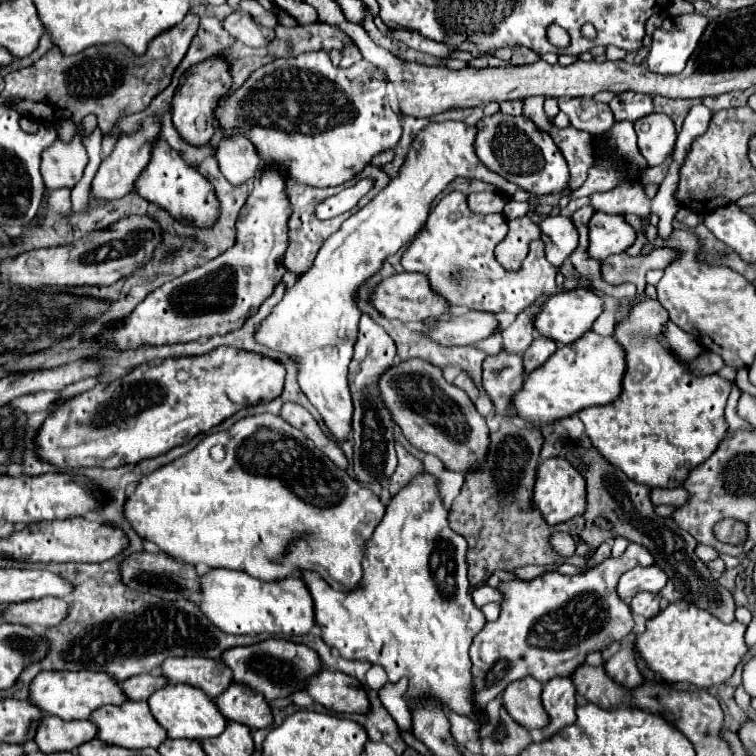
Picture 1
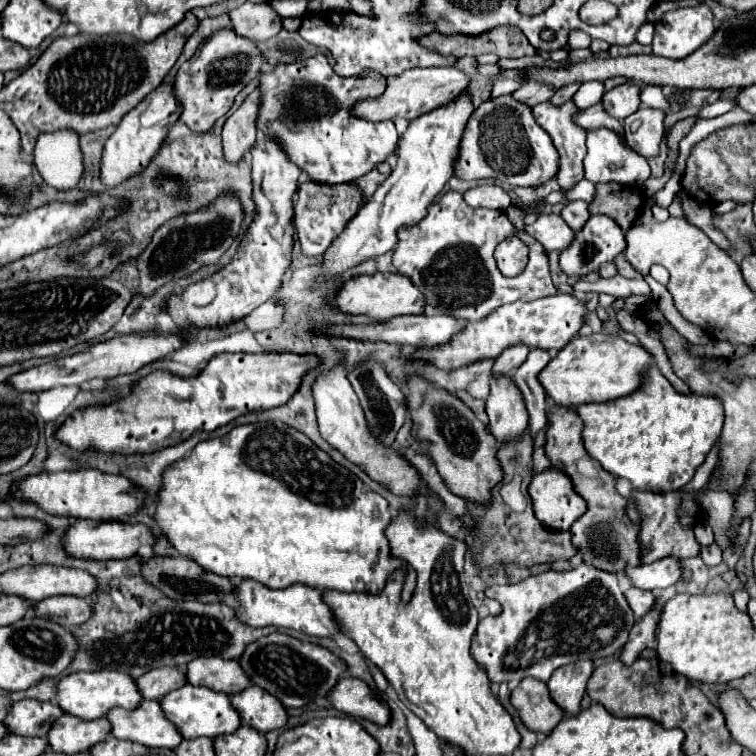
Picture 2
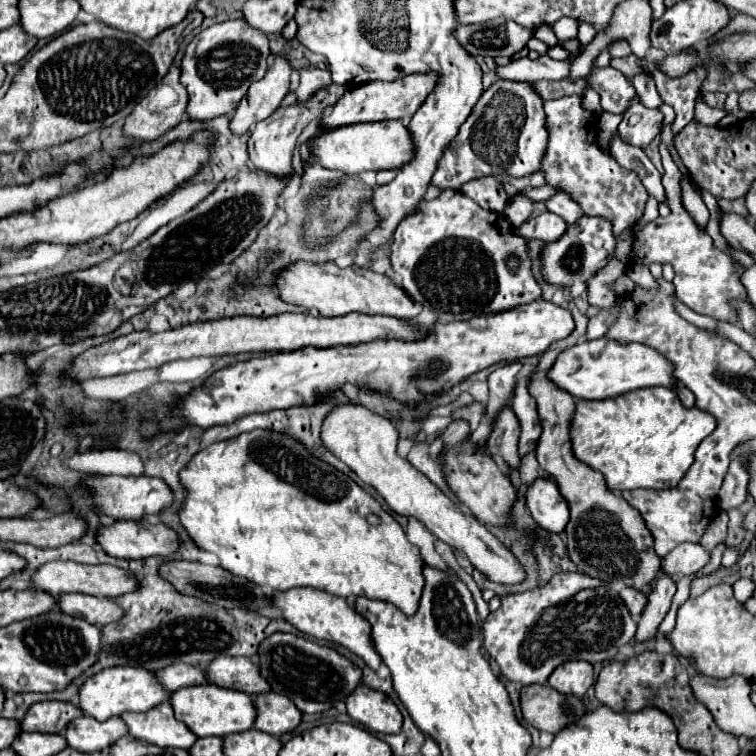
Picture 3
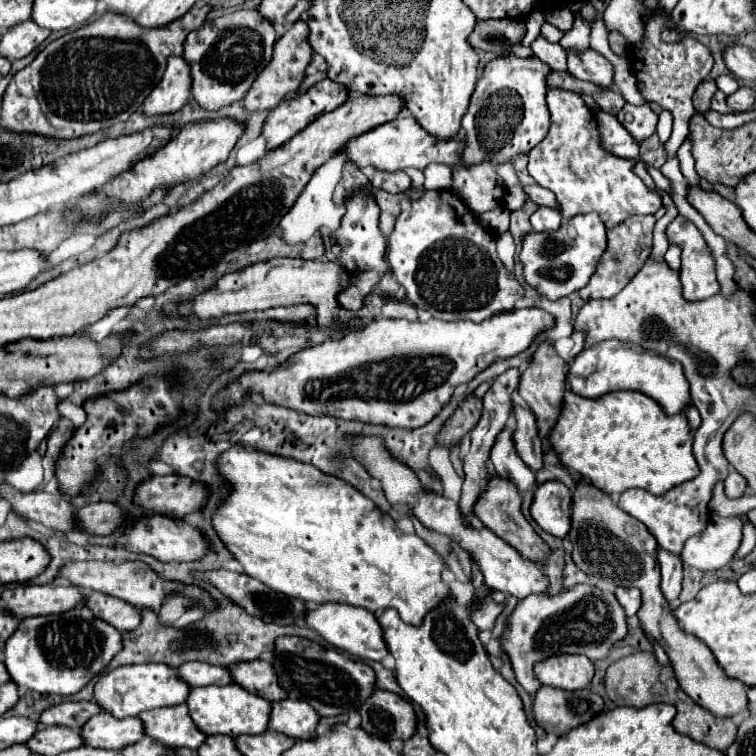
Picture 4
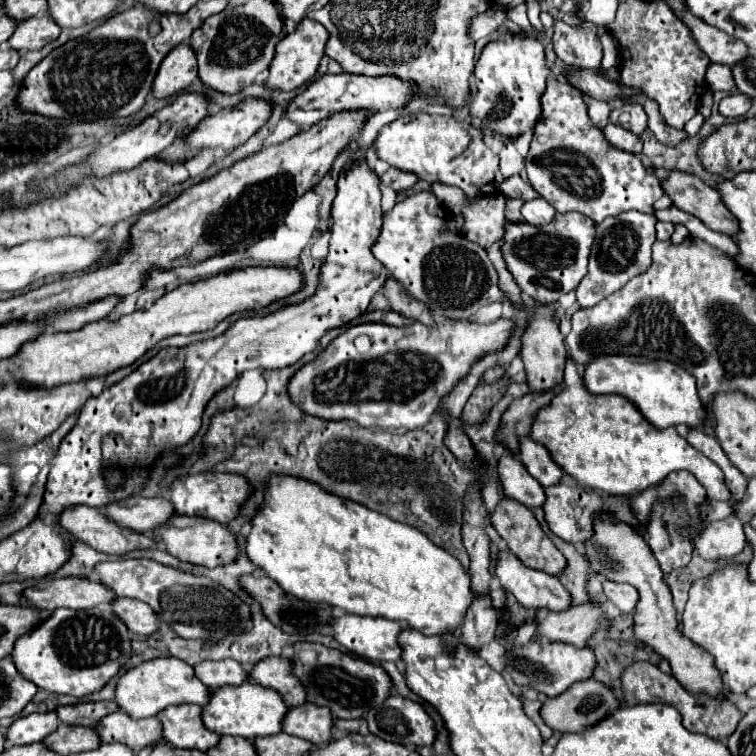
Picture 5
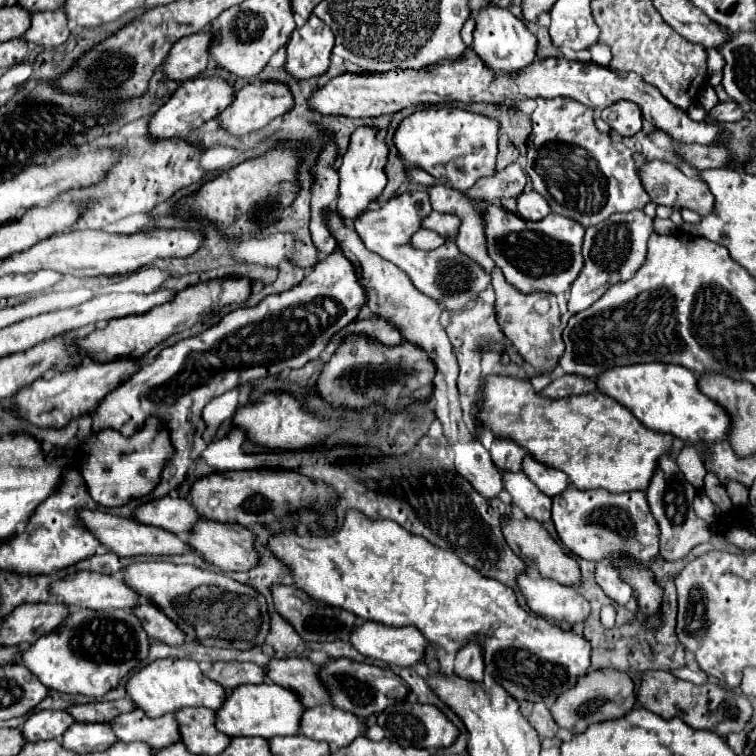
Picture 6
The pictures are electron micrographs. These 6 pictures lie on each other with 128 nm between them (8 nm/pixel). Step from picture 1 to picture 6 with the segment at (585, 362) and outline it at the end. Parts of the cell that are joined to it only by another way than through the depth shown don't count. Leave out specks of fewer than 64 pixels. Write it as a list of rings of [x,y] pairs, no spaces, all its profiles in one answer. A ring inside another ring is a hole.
[[[652,362],[612,368],[604,372],[604,376],[598,376],[598,388],[626,406],[646,428],[672,434],[688,444],[722,442],[728,438],[732,428],[730,414],[696,388],[692,370],[678,364]]]

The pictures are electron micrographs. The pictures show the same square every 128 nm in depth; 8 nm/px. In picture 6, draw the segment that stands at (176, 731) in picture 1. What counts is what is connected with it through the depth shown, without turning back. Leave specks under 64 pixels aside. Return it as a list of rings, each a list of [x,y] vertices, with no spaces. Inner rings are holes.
[[[264,682],[254,686],[240,686],[228,694],[228,700],[216,712],[216,728],[220,732],[236,738],[236,736],[260,736],[260,738],[274,738],[274,736],[294,736],[300,732],[300,722],[304,714],[304,704],[300,698],[288,688],[280,688],[278,684]]]

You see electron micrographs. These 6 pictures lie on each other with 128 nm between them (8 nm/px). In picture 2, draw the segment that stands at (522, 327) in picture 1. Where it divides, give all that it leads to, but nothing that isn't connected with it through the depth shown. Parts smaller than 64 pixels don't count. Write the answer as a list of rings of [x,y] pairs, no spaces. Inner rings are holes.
[[[516,346],[516,348],[508,348],[508,352],[502,352],[500,358],[496,358],[494,368],[492,368],[492,376],[510,376],[516,368],[520,368],[520,364],[526,360],[528,356],[528,348],[524,346]]]

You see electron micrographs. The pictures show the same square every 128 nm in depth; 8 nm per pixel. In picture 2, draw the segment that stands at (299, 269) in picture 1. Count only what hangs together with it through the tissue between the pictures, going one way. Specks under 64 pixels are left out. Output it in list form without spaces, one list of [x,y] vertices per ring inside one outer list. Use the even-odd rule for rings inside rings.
[[[306,182],[298,190],[298,202],[294,206],[294,220],[302,244],[304,254],[322,254],[330,248],[334,238],[346,228],[352,216],[358,212],[362,204],[360,190],[356,184],[318,184]]]

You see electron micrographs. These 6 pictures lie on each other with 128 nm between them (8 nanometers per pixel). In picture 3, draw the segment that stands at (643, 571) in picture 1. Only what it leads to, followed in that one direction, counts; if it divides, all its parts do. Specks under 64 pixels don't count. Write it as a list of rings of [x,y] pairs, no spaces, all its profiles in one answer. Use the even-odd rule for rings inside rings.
[[[682,542],[664,558],[664,572],[670,576],[694,574],[710,562],[712,552],[700,542]]]

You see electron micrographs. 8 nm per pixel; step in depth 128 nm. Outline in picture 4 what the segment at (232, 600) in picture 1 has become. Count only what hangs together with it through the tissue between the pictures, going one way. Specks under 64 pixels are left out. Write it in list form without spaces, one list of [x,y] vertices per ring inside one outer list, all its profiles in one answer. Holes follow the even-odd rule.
[[[318,604],[308,610],[306,620],[314,630],[322,634],[326,642],[340,650],[346,650],[352,656],[360,656],[362,660],[382,660],[388,656],[384,632],[382,626],[378,624],[378,618],[364,608],[354,608],[348,604]]]

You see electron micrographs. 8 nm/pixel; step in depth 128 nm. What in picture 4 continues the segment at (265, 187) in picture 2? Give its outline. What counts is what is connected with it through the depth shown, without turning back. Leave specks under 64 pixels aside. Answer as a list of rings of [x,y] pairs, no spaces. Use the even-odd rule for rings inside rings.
[[[324,78],[320,82],[316,82],[312,88],[308,88],[304,94],[296,94],[294,98],[286,98],[284,102],[280,102],[274,110],[270,110],[266,124],[262,128],[262,136],[266,136],[268,140],[268,148],[278,148],[284,142],[288,142],[294,134],[298,134],[300,130],[304,130],[316,116],[324,114],[324,112],[332,112],[334,108],[342,106],[348,100],[350,92],[344,84],[336,84],[330,78]]]

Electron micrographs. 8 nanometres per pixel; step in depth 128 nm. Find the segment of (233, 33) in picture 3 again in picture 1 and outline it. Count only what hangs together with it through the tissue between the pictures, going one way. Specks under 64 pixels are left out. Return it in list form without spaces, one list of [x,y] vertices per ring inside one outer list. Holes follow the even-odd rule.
[[[224,54],[210,56],[194,66],[190,66],[176,86],[174,98],[172,98],[172,122],[178,134],[190,142],[190,144],[208,144],[214,134],[214,122],[216,122],[216,106],[222,96],[226,96],[232,88],[232,76],[230,76],[230,60]]]

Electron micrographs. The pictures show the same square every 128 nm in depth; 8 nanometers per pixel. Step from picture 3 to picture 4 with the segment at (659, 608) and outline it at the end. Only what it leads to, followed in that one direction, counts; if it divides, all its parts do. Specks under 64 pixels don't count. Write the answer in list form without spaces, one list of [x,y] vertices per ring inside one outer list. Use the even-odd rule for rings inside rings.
[[[658,548],[658,564],[662,570],[662,590],[666,600],[674,602],[680,594],[680,580],[682,580],[682,558],[678,554],[666,552],[664,548]]]

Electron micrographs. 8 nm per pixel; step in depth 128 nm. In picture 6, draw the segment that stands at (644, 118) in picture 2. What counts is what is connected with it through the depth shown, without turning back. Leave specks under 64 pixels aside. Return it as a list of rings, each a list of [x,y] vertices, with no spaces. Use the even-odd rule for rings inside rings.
[[[618,100],[600,112],[600,118],[620,136],[634,136],[642,128],[642,114],[636,104]]]

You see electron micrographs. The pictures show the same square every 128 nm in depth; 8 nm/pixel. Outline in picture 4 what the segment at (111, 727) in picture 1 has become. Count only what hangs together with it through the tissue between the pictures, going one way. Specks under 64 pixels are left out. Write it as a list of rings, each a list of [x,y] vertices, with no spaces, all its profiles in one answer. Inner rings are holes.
[[[186,704],[148,710],[140,716],[140,720],[144,722],[144,730],[150,738],[170,748],[186,746],[196,750],[206,740],[206,734],[192,722]]]

